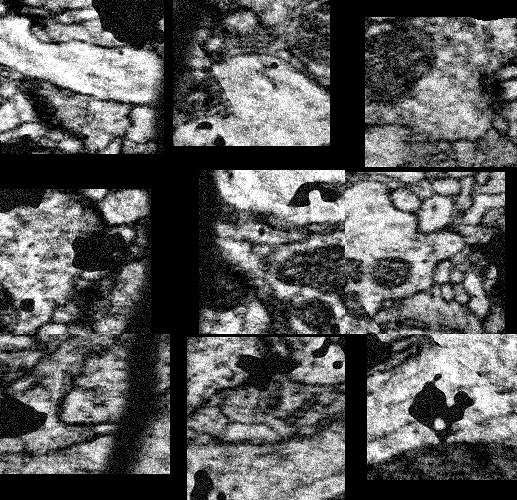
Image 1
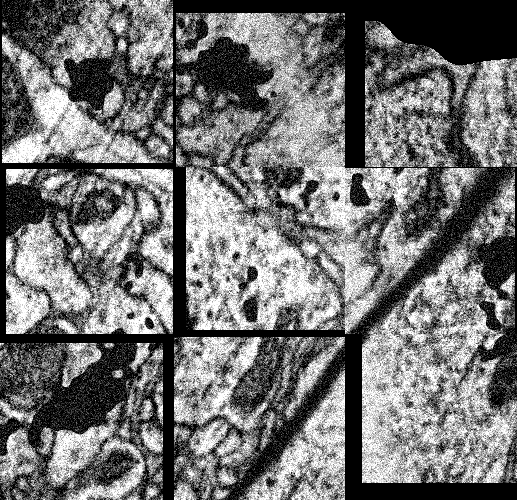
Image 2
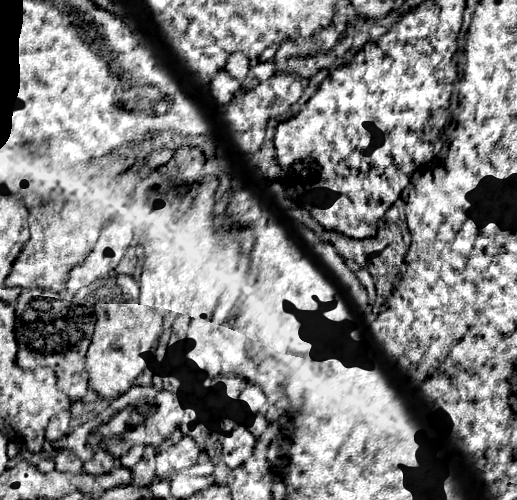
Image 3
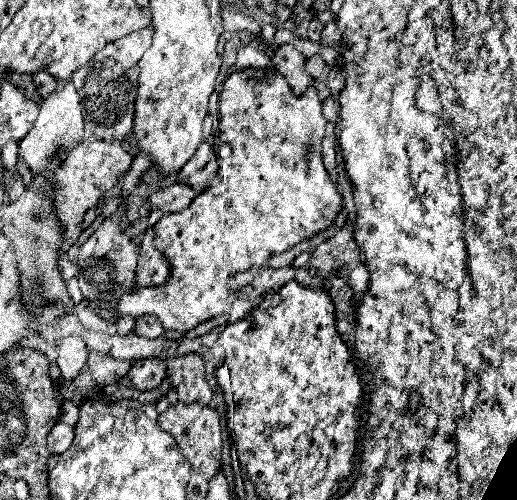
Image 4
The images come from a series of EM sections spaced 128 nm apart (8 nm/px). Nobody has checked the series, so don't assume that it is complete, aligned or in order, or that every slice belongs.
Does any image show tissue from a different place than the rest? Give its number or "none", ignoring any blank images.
none

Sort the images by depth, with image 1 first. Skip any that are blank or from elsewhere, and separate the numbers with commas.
1, 3, 2, 4

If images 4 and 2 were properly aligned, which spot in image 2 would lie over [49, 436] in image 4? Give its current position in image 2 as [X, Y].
[118, 10]

